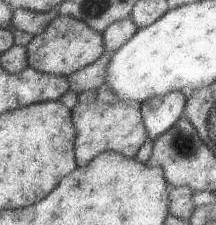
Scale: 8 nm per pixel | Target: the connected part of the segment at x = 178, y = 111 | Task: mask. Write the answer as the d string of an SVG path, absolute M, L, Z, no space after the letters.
M171 91L140 102L140 115L152 142L183 116L185 101L186 92Z

